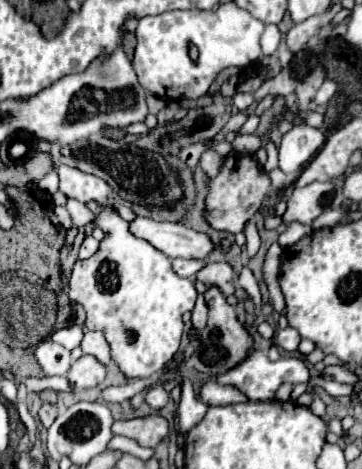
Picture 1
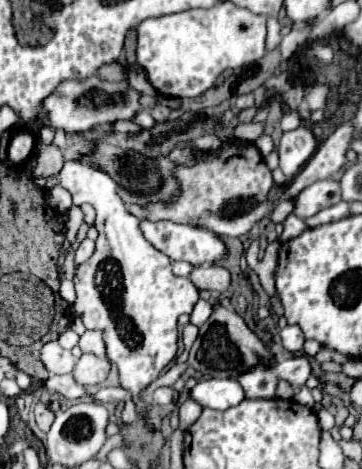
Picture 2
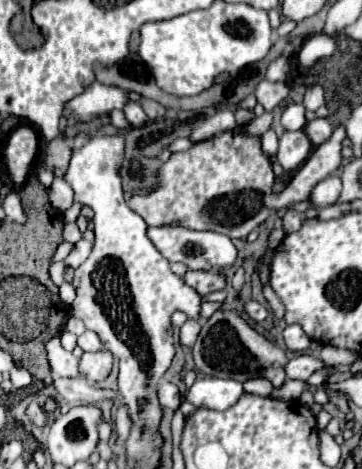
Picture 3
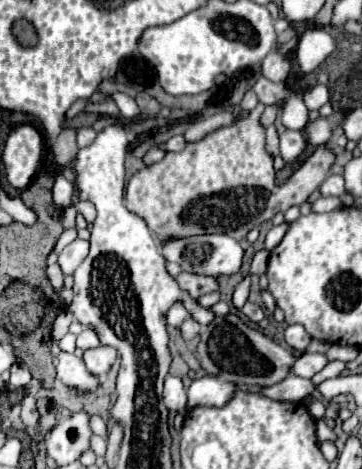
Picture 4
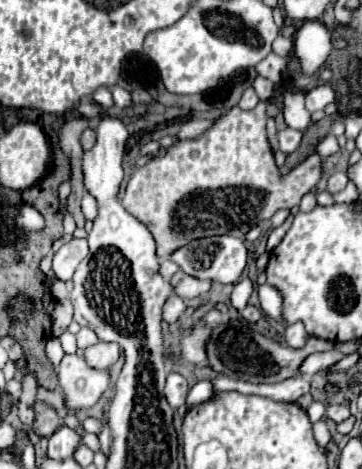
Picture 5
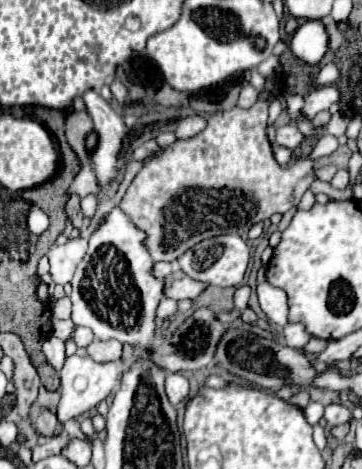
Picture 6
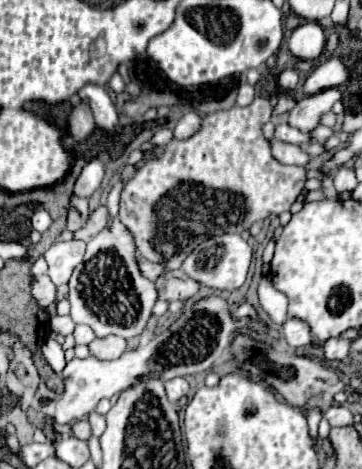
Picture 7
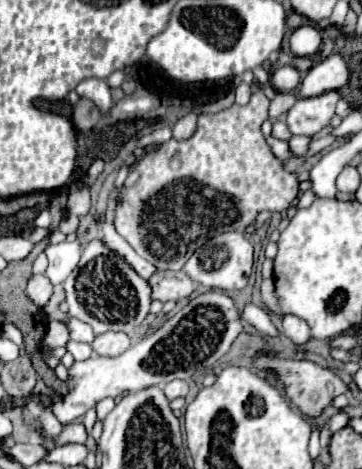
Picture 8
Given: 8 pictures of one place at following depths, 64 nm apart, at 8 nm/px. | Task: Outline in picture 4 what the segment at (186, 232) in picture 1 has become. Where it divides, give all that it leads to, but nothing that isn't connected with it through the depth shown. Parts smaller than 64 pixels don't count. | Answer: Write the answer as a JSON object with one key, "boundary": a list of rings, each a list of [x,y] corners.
{"boundary":[[[204,234],[204,236],[190,236],[188,240],[172,240],[162,246],[162,254],[166,260],[180,264],[184,272],[220,278],[220,276],[234,276],[236,272],[240,272],[244,248],[240,246],[238,240],[230,238],[228,234]]]}

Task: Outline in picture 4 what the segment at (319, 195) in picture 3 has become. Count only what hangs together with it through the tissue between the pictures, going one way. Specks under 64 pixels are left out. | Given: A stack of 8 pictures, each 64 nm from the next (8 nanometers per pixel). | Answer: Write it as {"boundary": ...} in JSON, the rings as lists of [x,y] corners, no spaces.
{"boundary":[[[340,174],[328,176],[320,186],[322,196],[342,196],[344,194],[344,178]]]}

